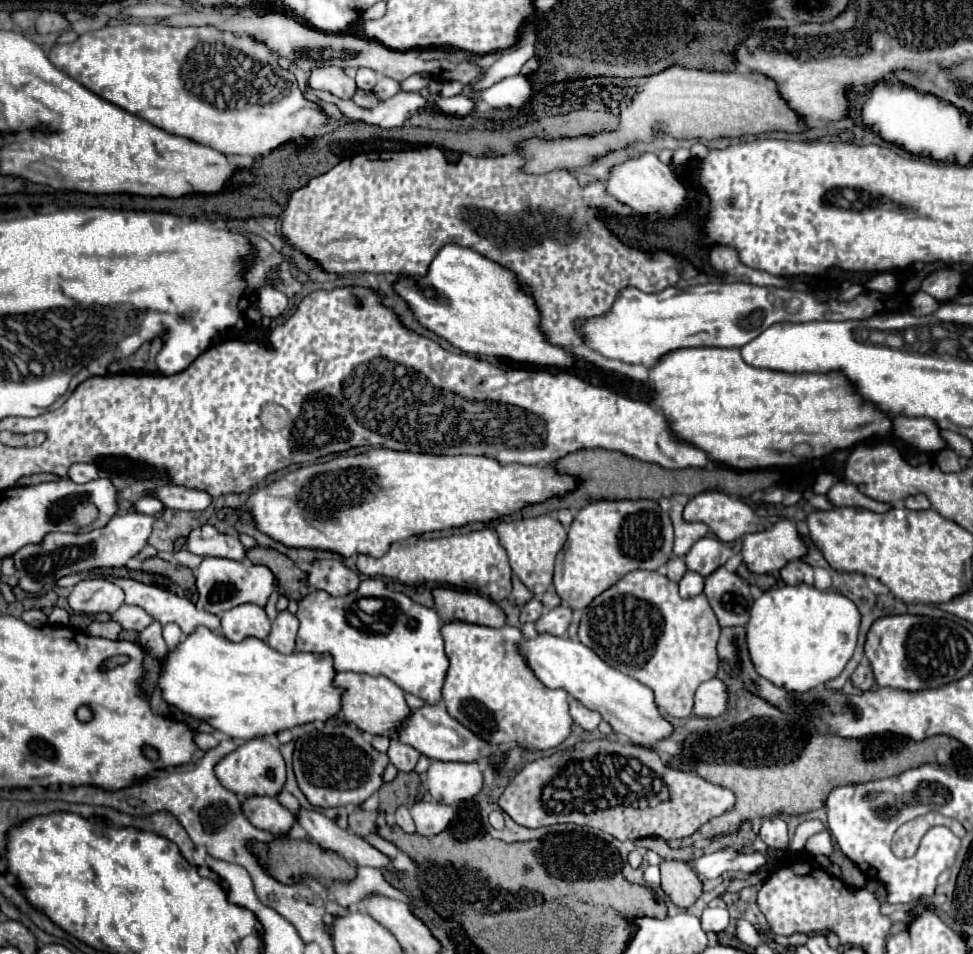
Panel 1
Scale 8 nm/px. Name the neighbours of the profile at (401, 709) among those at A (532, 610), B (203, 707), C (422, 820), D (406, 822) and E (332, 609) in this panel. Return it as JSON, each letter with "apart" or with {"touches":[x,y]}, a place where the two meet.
{"A":"apart","B":{"touches":[338,688]},"C":"apart","D":"apart","E":{"touches":[375,675]}}

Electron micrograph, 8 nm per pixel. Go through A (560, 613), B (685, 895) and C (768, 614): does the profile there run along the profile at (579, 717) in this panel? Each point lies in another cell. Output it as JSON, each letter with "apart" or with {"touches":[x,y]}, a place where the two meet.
{"A":"apart","B":"apart","C":"apart"}

